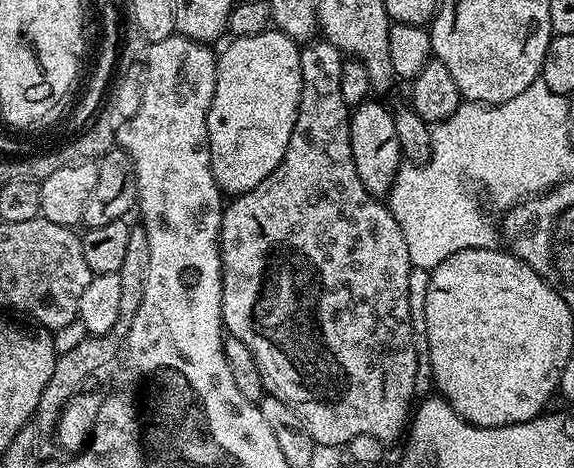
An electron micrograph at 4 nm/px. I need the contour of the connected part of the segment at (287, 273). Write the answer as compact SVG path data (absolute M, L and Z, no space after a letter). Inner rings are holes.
M318 39L313 43L307 44L301 50L301 55L302 94L298 104L296 127L292 127L292 139L288 139L288 151L284 151L284 159L280 159L276 171L272 171L272 175L268 175L268 179L264 179L264 183L256 183L256 187L252 187L252 191L237 194L231 200L234 202L231 205L229 202L222 211L222 236L218 238L218 246L222 252L222 324L229 336L240 339L240 343L244 343L244 347L248 347L248 351L252 351L252 355L256 359L256 367L260 367L260 375L262 376L266 393L271 397L280 399L284 403L293 405L298 413L298 417L304 423L304 427L312 435L315 445L332 444L346 447L358 435L370 435L383 443L390 443L390 441L396 440L398 436L401 438L404 430L407 428L408 418L412 413L410 396L413 395L414 384L418 381L418 349L414 346L414 321L410 318L410 273L412 274L412 266L410 256L408 255L408 243L404 243L404 231L400 231L400 223L396 223L396 219L390 214L389 208L379 198L372 196L364 187L364 183L360 183L360 175L356 175L356 163L352 159L352 143L350 142L350 114L352 109L351 106L344 103L344 94L340 91L340 71L342 70L344 54L331 41Z

